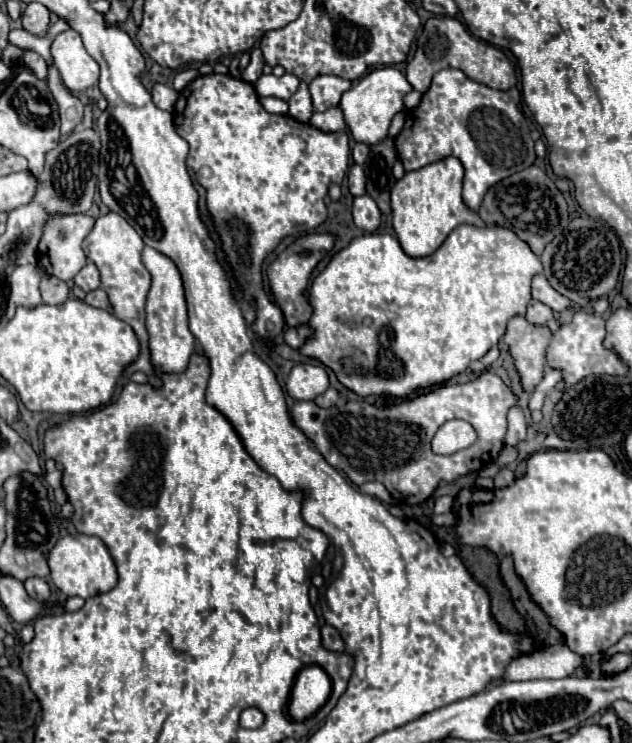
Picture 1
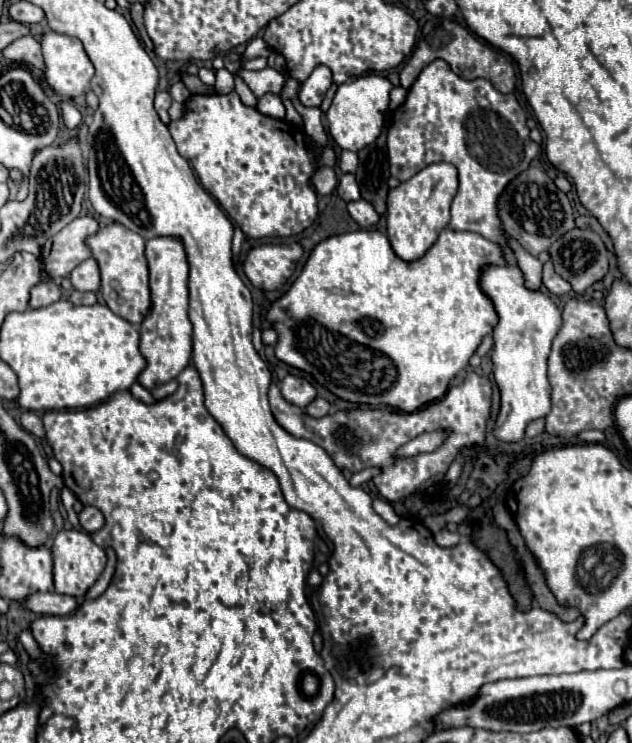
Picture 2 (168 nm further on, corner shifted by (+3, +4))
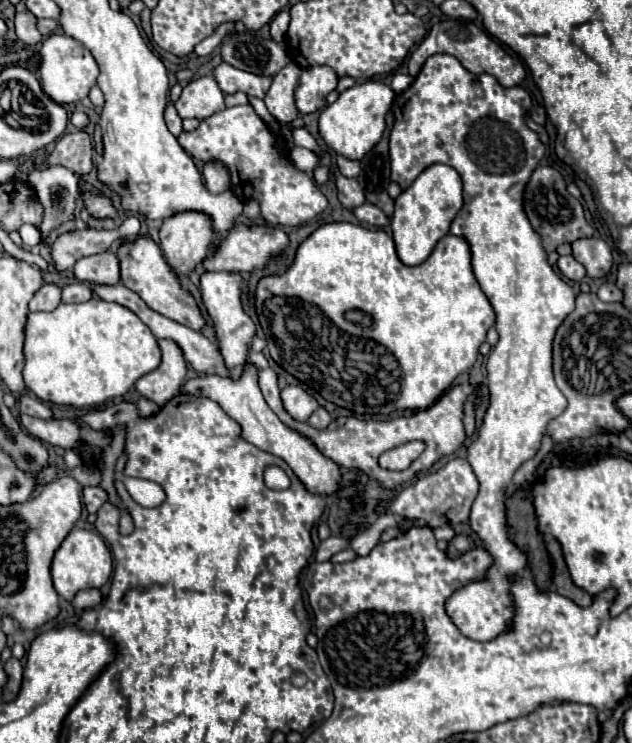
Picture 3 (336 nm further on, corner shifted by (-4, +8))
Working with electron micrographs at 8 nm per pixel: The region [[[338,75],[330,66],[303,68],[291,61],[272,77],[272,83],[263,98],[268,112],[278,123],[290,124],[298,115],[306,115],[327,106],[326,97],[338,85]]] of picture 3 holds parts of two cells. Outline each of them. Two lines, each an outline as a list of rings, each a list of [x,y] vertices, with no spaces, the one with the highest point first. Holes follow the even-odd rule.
[[[291,61],[272,77],[270,89],[263,100],[278,123],[290,124],[299,115],[294,104],[294,92],[300,76],[301,66]]]
[[[320,65],[301,69],[294,92],[294,104],[299,115],[306,115],[327,106],[326,97],[338,85],[338,75],[330,66]]]

